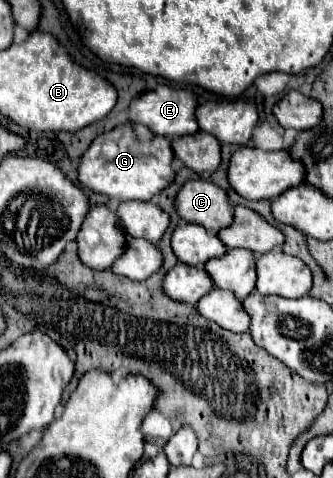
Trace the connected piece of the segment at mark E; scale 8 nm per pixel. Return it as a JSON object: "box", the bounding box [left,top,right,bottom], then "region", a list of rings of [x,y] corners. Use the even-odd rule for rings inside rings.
{"box":[129,83,199,137],"region":[[[161,83],[155,89],[141,93],[133,101],[131,111],[129,111],[129,119],[135,123],[143,123],[143,125],[151,127],[153,133],[157,133],[157,135],[181,137],[181,135],[191,135],[191,133],[199,131],[195,111],[197,111],[197,95],[191,87],[175,87],[175,85]]]}

